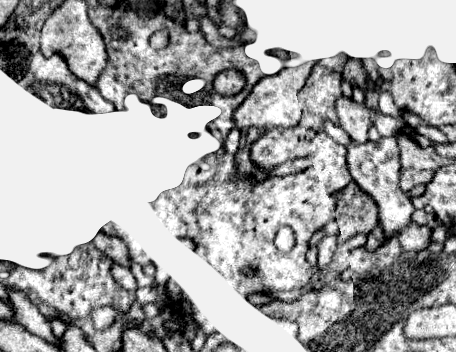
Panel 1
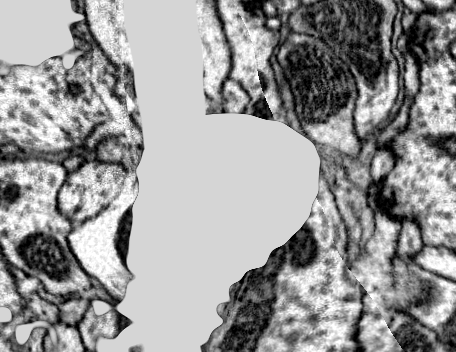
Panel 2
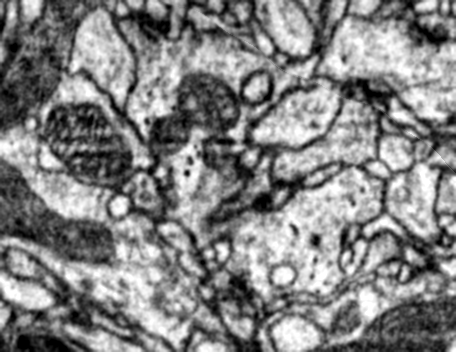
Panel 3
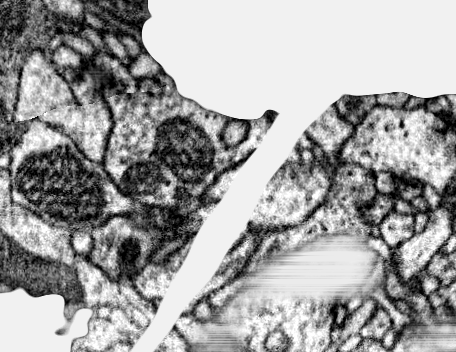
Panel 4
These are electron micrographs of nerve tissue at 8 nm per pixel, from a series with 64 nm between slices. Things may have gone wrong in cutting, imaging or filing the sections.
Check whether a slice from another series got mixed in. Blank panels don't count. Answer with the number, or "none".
2

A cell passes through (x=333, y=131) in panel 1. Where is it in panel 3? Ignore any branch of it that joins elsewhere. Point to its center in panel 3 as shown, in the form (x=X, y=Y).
(x=377, y=168)

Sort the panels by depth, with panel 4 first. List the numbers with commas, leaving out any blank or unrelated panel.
4, 3, 1

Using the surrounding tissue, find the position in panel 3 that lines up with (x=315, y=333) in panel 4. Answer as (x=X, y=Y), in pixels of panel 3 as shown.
(x=322, y=266)

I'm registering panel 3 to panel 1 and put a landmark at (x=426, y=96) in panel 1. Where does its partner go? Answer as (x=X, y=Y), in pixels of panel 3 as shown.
(x=431, y=94)

